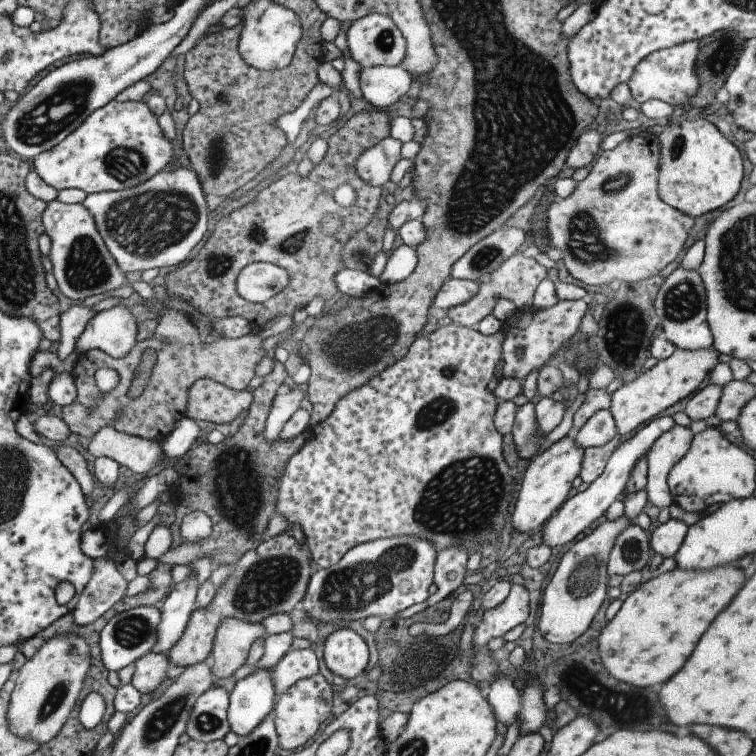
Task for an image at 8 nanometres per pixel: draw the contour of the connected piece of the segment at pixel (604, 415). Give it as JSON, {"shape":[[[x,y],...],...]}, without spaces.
{"shape":[[[608,408],[593,414],[577,432],[575,441],[582,448],[601,447],[610,442],[616,435],[617,426]]]}

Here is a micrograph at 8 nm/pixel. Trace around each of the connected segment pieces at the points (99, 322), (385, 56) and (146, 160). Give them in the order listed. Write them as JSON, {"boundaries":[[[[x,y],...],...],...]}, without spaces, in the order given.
{"boundaries":[[[[120,303],[109,310],[96,313],[76,341],[74,351],[83,354],[85,349],[96,348],[112,358],[121,359],[137,341],[136,319]]],[[[370,13],[349,24],[348,54],[362,66],[398,66],[405,60],[407,42],[394,21]]],[[[140,100],[110,101],[89,114],[72,134],[58,143],[58,146],[36,156],[31,164],[40,178],[52,188],[59,191],[62,189],[80,189],[88,195],[102,191],[121,191],[132,188],[166,168],[172,156],[173,144],[165,137],[158,124],[156,112],[152,112],[148,104]]]]}

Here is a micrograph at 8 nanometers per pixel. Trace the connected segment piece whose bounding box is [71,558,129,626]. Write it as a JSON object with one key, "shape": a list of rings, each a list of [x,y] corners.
{"shape":[[[108,558],[94,560],[94,572],[71,613],[78,626],[97,620],[123,597],[128,581],[118,572],[117,561]]]}

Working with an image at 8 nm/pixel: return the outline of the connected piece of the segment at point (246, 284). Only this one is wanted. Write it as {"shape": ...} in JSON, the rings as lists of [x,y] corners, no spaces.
{"shape":[[[272,263],[244,266],[236,278],[236,292],[252,304],[262,304],[288,286],[288,272]]]}

